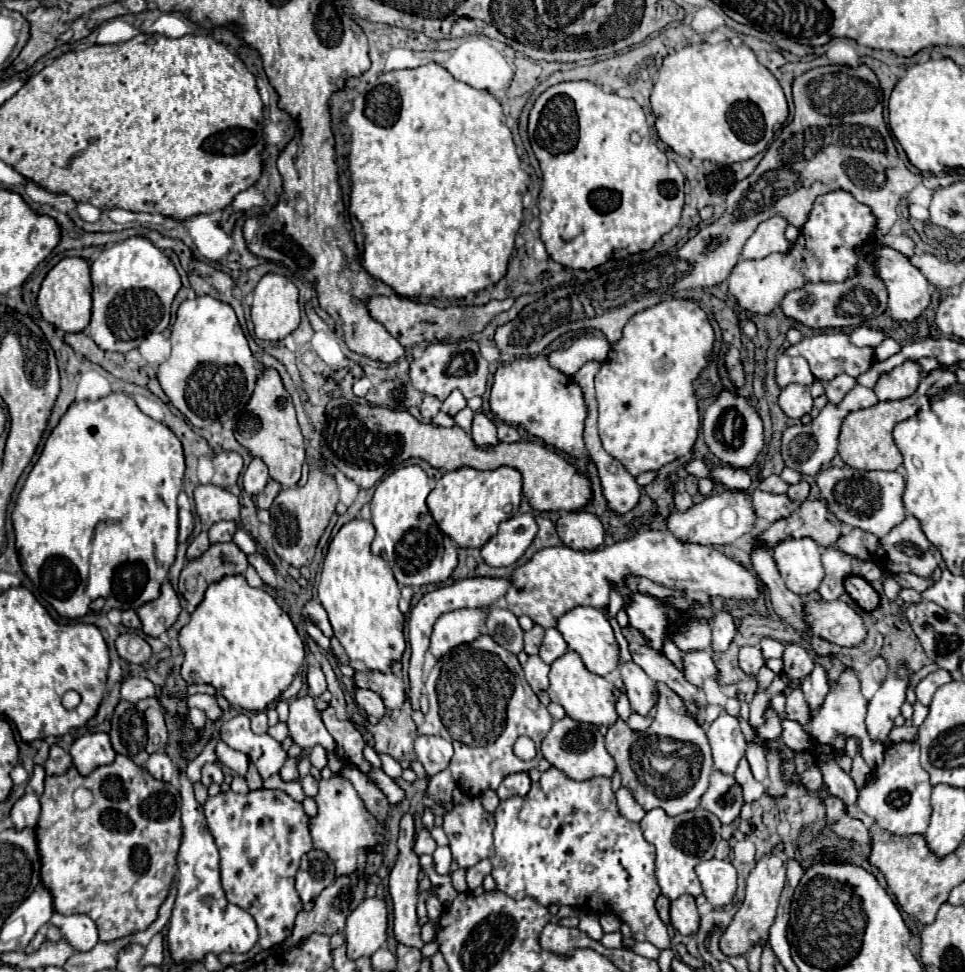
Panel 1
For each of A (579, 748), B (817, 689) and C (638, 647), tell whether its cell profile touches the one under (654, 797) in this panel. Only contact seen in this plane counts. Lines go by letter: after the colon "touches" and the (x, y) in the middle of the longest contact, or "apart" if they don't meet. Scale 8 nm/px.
A: touches (609, 753)
B: apart
C: touches (675, 694)

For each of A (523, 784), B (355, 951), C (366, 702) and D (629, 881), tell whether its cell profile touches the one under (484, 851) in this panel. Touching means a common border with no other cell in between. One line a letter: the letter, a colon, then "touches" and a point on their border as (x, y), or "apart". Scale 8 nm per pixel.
A: apart
B: apart
C: apart
D: touches (493, 836)

